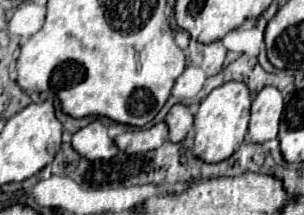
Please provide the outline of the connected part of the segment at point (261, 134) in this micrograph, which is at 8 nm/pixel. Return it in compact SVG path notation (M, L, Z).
M275 87L261 89L251 105L251 121L249 121L249 141L265 143L277 139L279 119L283 113L283 95Z

